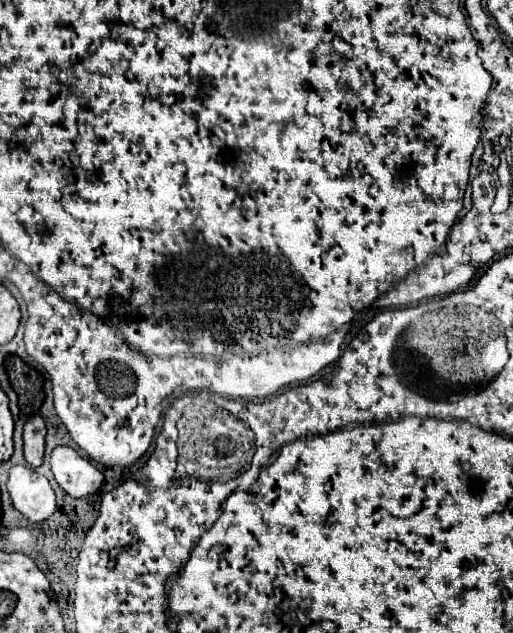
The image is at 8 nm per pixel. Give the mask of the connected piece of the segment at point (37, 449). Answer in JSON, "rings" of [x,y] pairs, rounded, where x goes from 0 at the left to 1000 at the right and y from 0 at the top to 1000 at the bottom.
{"rings":[[[80,656],[60,659],[49,668],[45,678],[45,700],[49,700],[49,725],[60,738],[84,735],[84,719],[88,719],[88,665]]]}

